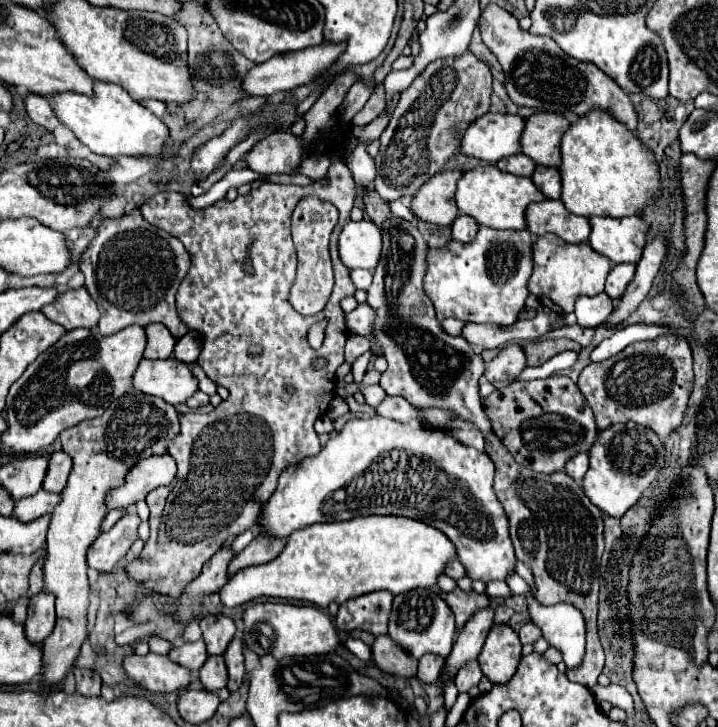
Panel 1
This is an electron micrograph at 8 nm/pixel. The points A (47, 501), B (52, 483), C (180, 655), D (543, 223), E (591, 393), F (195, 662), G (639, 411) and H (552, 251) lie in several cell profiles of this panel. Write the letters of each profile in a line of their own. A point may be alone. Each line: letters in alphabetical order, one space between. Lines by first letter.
A
B
C F
D
E G
H

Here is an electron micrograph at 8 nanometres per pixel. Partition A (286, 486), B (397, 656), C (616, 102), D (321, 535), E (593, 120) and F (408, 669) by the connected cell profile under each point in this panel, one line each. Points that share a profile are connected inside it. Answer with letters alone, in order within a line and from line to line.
A
B F
C
D
E

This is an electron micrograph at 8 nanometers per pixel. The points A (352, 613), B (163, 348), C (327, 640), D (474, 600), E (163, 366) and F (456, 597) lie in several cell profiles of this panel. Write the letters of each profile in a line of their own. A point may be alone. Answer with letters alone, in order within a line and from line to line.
A
B
C
D F
E

